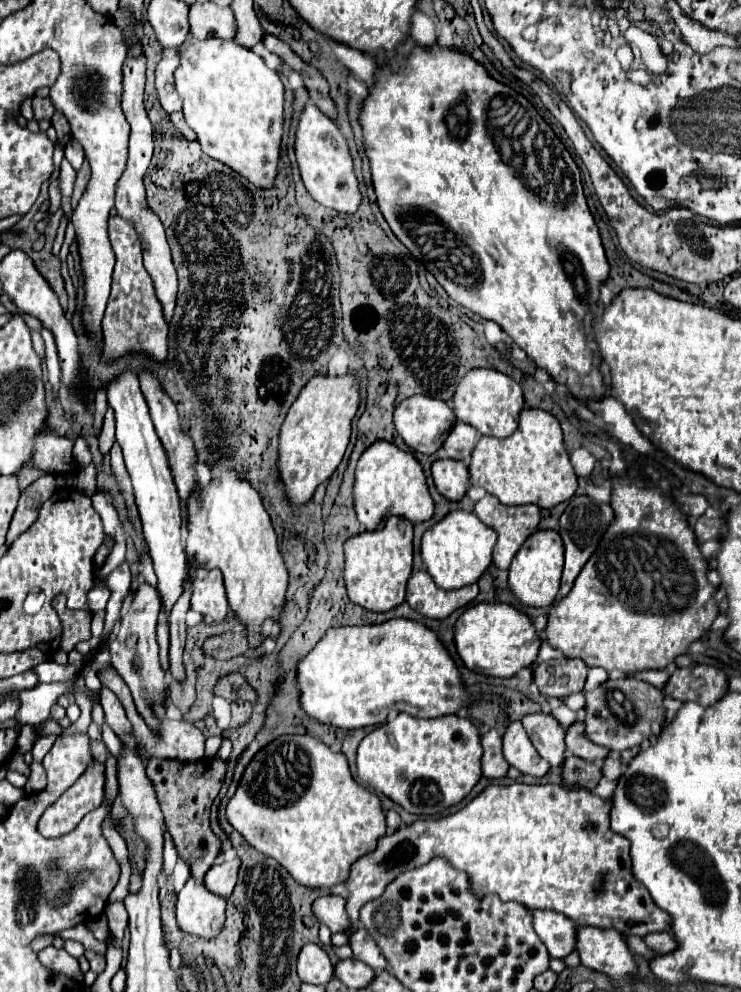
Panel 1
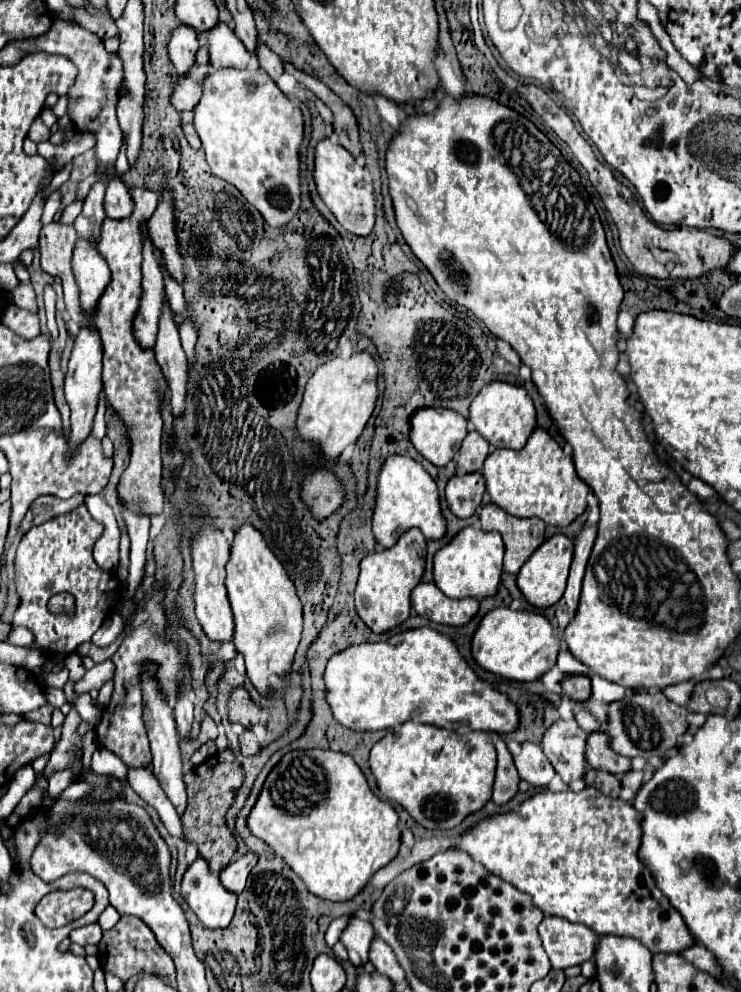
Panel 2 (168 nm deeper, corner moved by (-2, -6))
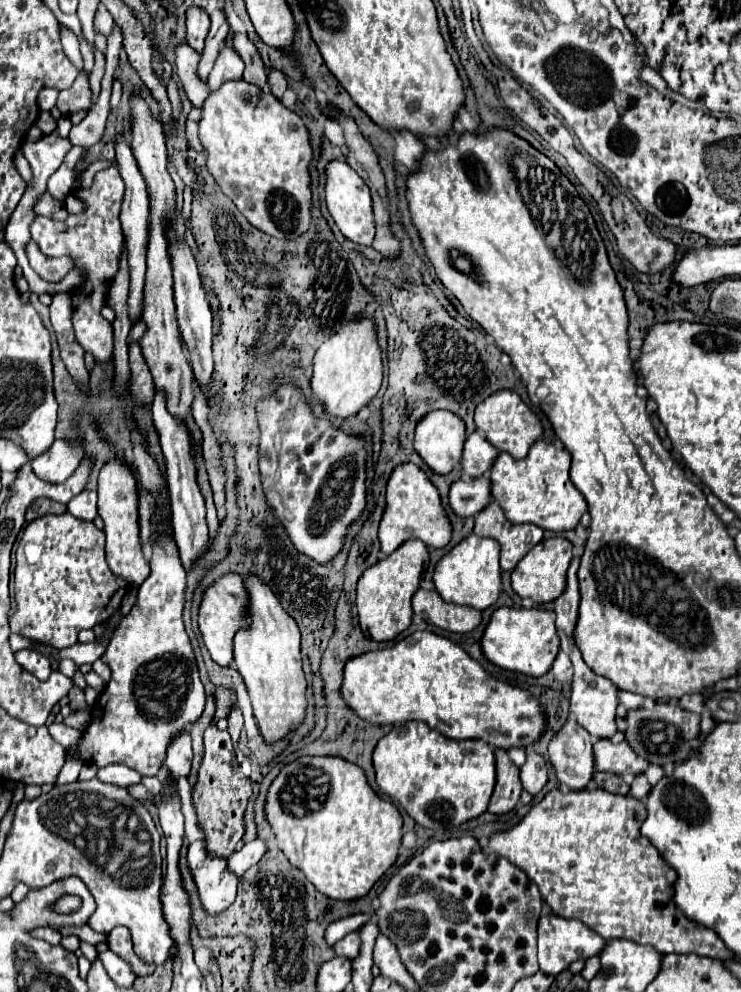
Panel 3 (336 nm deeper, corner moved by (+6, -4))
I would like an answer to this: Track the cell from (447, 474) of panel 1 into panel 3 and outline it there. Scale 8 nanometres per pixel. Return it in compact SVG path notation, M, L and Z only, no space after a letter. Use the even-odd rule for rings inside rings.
M472 478L470 482L458 480L450 486L448 492L450 508L458 516L474 516L488 504L488 496L490 496L488 478Z

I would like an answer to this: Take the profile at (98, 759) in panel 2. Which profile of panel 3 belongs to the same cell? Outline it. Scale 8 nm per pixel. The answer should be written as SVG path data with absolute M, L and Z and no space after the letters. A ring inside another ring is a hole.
M110 764L110 766L98 768L96 778L102 780L102 782L112 782L112 784L124 786L124 788L128 788L130 784L138 784L142 780L142 776L138 772L132 772L130 768L120 766L120 764L118 766L116 764Z

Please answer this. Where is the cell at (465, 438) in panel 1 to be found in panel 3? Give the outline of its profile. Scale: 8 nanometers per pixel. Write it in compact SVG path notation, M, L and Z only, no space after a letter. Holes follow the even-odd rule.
M472 432L466 442L464 442L464 452L462 452L462 472L468 478L478 478L488 472L492 466L492 458L496 458L498 450L480 434Z

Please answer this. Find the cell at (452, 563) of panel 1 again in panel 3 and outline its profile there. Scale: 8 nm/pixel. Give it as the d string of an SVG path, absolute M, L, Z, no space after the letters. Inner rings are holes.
M468 534L460 544L456 544L450 552L446 552L434 570L436 592L452 604L472 606L476 610L486 610L492 606L502 590L500 582L500 564L498 564L500 544L494 538L478 538L476 534Z

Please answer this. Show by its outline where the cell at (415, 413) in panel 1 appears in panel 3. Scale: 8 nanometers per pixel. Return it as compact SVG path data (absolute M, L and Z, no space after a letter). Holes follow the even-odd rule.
M434 410L416 424L414 450L436 474L448 474L460 462L464 422L448 410Z

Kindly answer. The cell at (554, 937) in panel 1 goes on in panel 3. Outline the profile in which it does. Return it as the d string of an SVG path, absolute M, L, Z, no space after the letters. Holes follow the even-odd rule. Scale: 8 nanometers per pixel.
M546 914L538 920L538 962L540 962L540 970L552 976L558 976L574 960L586 960L590 956L596 956L604 948L604 944L606 944L604 938L592 932L580 920L560 918L556 914Z

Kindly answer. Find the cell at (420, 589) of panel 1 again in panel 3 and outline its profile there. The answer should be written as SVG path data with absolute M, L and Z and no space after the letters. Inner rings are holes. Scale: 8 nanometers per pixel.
M418 588L412 596L414 614L420 614L428 624L434 624L448 632L470 632L480 624L480 612L472 606L448 604L436 590Z

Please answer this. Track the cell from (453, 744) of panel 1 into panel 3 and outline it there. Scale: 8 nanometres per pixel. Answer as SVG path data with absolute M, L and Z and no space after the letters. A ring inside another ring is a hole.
M406 722L378 740L372 754L376 784L424 828L452 828L488 808L496 782L494 748L484 740L450 740L424 722Z

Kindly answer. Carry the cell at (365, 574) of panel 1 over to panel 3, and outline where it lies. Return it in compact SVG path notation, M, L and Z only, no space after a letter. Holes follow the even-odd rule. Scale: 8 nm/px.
M410 538L398 550L376 562L372 568L364 570L356 586L356 608L360 628L368 638L376 642L386 642L396 638L402 630L410 626L412 620L410 598L418 590L418 584L422 580L424 562L428 562L428 548L424 548L422 540Z

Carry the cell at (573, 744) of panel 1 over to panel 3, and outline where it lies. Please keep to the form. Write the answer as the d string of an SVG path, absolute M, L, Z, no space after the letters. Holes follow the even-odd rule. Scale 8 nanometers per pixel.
M604 738L594 744L594 766L596 770L604 770L612 774L636 776L646 770L648 762L636 756L626 742L614 744L610 738Z

